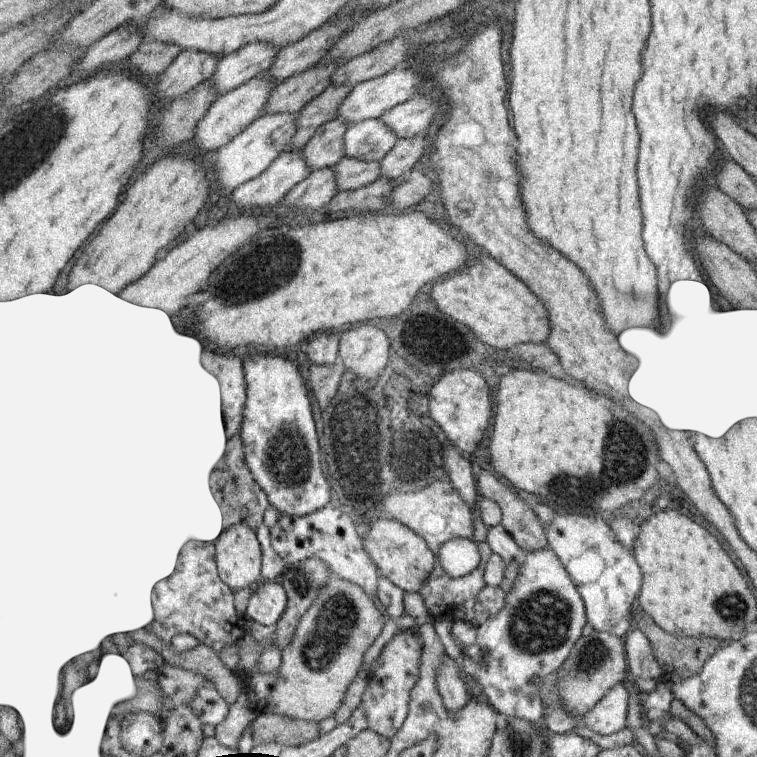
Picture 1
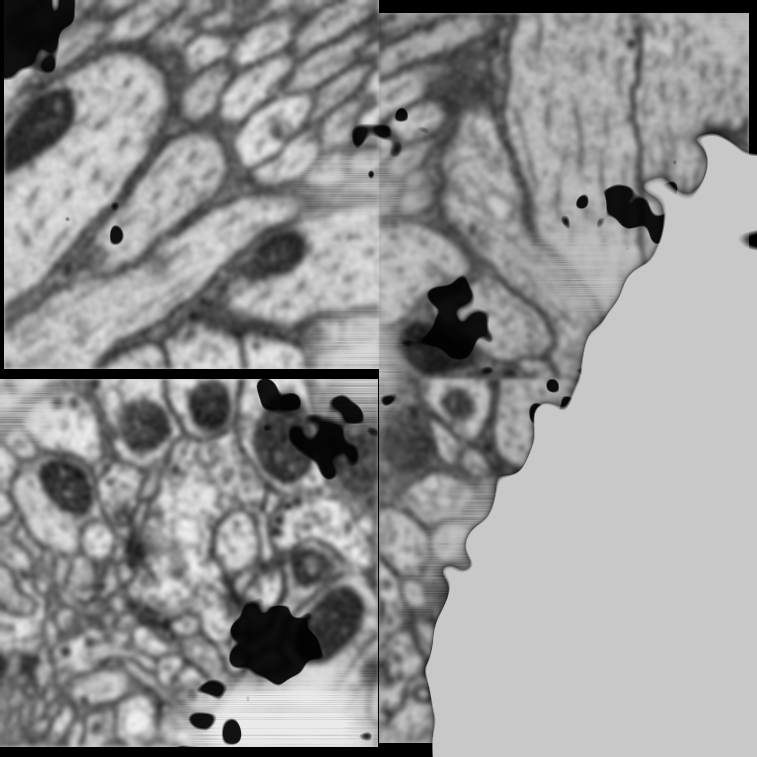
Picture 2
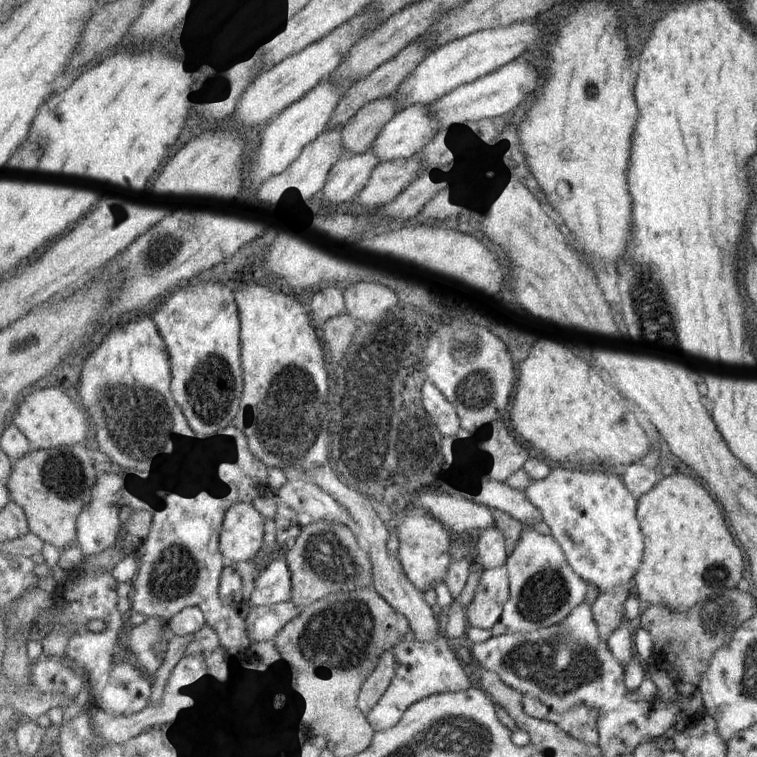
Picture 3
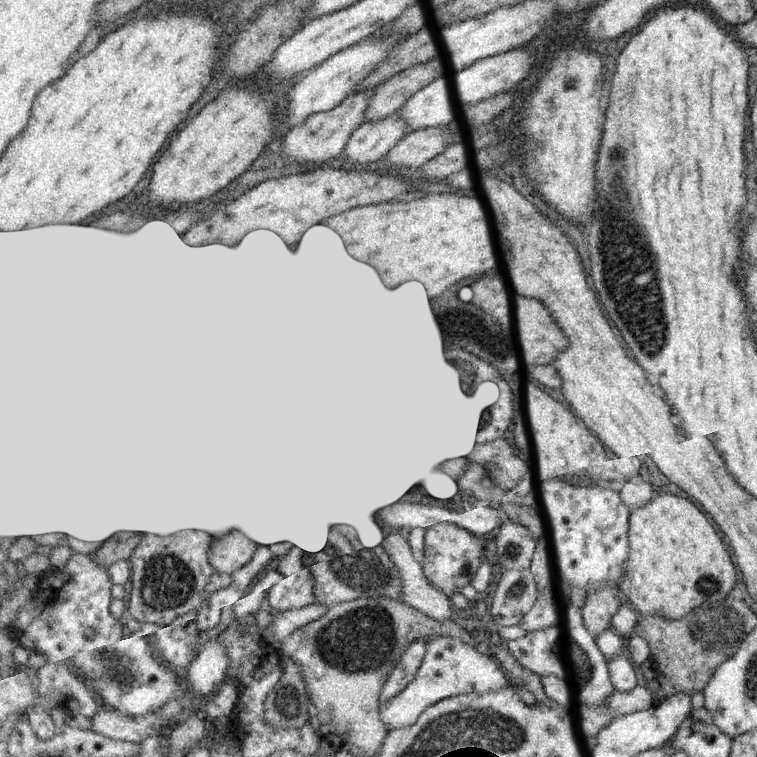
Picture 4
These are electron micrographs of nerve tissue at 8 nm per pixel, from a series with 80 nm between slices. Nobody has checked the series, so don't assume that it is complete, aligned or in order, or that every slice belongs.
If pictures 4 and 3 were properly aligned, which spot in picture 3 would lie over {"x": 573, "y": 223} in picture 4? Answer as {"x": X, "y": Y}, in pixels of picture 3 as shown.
{"x": 594, "y": 237}

